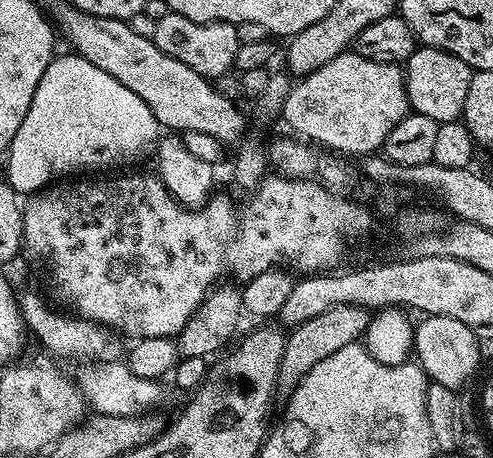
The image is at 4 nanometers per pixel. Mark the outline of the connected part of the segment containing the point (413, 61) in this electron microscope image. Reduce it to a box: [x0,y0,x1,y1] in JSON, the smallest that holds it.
[403,45,473,124]

